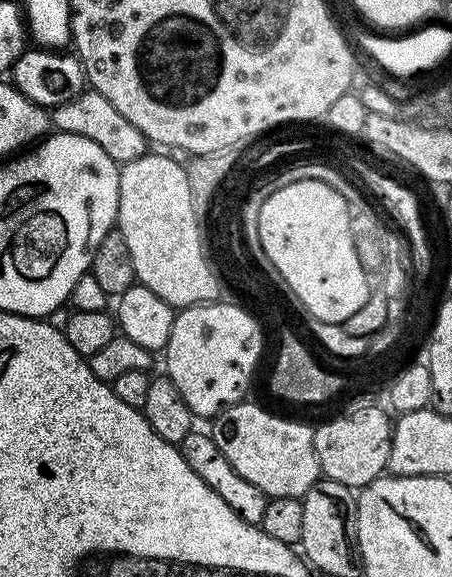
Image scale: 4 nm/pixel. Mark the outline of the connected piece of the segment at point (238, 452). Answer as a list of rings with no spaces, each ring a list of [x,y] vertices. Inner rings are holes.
[[[250,403],[229,404],[213,417],[211,424],[214,425],[209,425],[208,431],[216,446],[220,446],[220,454],[232,462],[232,470],[236,470],[236,474],[248,478],[252,486],[260,486],[267,498],[305,496],[320,479],[314,449],[314,428]]]

